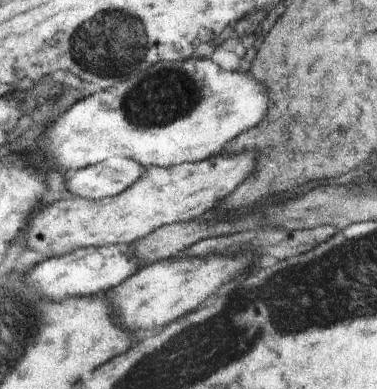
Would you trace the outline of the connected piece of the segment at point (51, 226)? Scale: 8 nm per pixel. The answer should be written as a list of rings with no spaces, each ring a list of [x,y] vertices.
[[[242,152],[234,156],[210,157],[206,161],[195,163],[185,162],[173,167],[147,167],[142,176],[124,192],[113,197],[100,200],[69,196],[58,193],[42,210],[38,211],[30,225],[26,236],[28,248],[44,254],[46,258],[59,257],[73,253],[76,249],[86,247],[105,247],[117,244],[133,244],[142,237],[148,236],[153,230],[172,223],[186,222],[202,216],[212,210],[218,200],[227,198],[257,170],[256,152]]]

